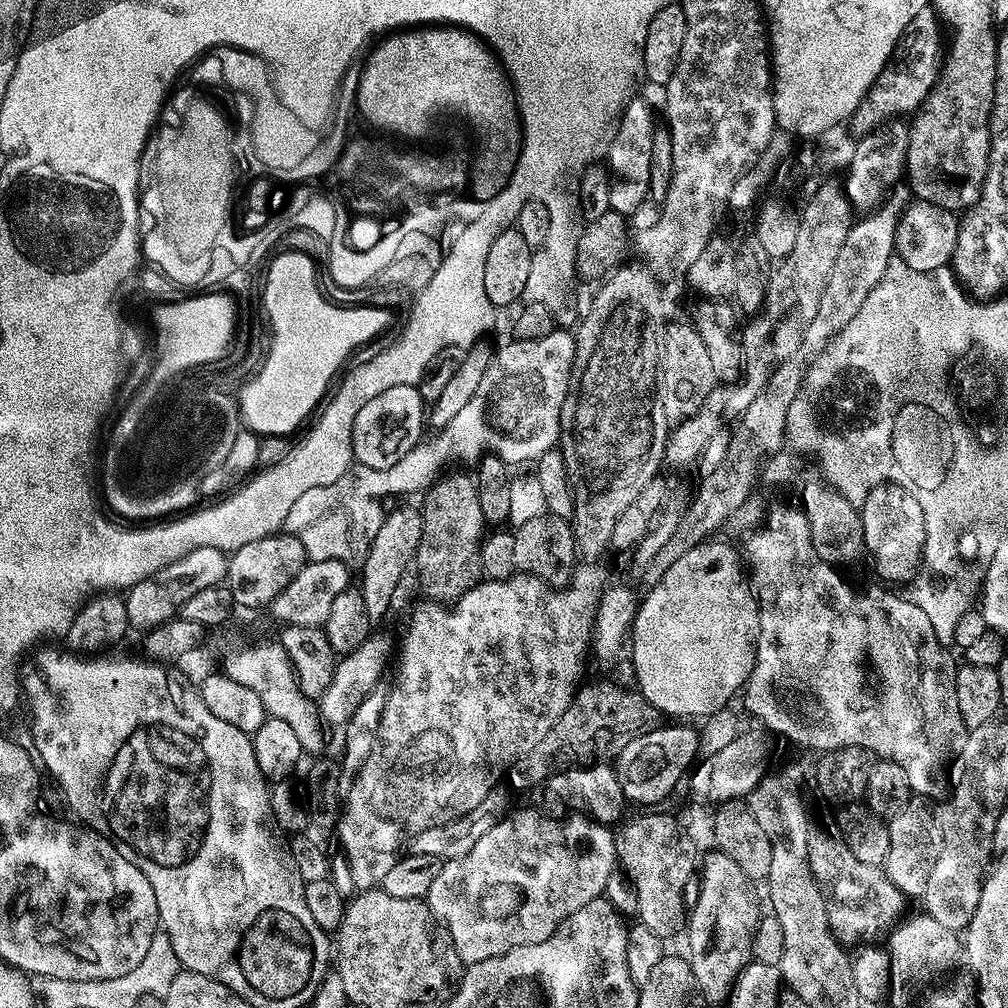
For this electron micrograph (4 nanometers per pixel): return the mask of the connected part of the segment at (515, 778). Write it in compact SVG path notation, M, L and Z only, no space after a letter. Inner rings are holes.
M615 682L583 688L573 695L570 706L562 714L562 718L558 718L558 722L550 726L550 731L542 737L542 742L538 742L538 746L534 746L528 756L523 756L509 766L506 784L513 793L536 788L539 784L541 787L554 774L571 768L589 768L597 761L615 761L616 756L622 754L623 748L634 742L634 738L650 734L661 723L661 713L650 706L650 702L646 702L639 691L622 688Z

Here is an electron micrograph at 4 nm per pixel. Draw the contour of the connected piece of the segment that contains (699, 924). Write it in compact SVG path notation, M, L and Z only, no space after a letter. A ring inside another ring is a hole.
M712 850L705 860L703 857L702 867L698 872L698 881L700 893L697 904L690 908L690 915L686 920L686 933L688 932L686 956L692 965L692 978L699 995L701 992L708 1004L723 1005L735 980L740 976L741 970L752 960L752 930L760 921L762 909L756 901L756 892L752 889L755 888L754 882L746 878L746 874L742 874L742 869L719 850Z

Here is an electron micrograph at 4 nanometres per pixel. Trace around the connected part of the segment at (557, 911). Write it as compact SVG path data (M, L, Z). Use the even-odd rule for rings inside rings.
M514 812L505 815L494 826L490 826L490 830L486 830L486 834L482 834L482 838L478 838L477 844L470 849L470 854L457 860L443 861L438 870L438 878L434 878L434 883L431 884L428 891L426 897L428 909L432 911L433 916L438 918L443 931L451 940L461 965L477 964L486 958L506 954L506 950L514 950L518 946L526 946L550 938L550 934L554 934L554 930L558 930L560 923L566 918L570 918L570 914L574 914L574 910L582 910L582 906L586 906L586 902L601 899L605 895L608 883L617 871L616 837L609 825L601 824L600 821L583 814L569 815L569 820L543 820L536 812Z

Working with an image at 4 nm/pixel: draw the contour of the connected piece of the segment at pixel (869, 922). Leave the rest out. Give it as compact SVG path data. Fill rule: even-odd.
M812 830L810 834L810 866L820 887L826 890L828 921L833 935L841 945L859 945L872 942L875 936L891 933L905 915L906 897L890 878L886 878L883 867L863 864L850 854L839 835ZM884 932L884 933L883 933ZM859 940L864 940L860 941Z

